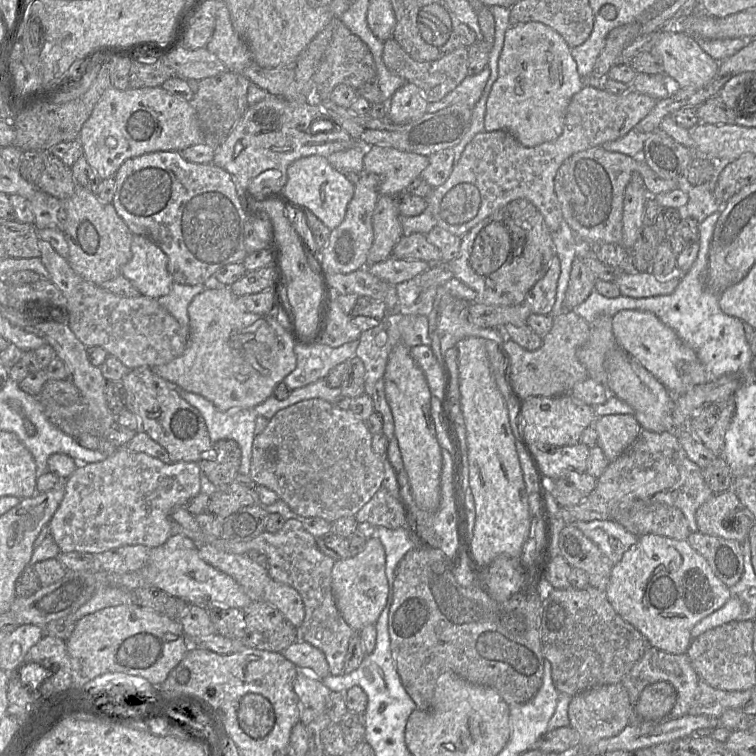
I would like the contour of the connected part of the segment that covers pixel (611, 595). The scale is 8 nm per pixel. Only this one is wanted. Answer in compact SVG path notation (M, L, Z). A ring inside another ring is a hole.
M647 534L639 537L636 544L631 546L623 555L621 561L614 564L609 583L605 589L607 599L616 613L626 622L635 627L647 640L649 646L672 654L684 654L687 652L691 642L692 628L703 618L707 617L717 609L721 608L730 597L729 587L722 582L712 571L706 559L694 550L686 540L675 540L669 537Z

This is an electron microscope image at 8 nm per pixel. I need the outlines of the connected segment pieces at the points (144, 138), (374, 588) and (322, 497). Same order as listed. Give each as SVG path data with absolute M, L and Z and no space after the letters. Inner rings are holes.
M161 86L127 90L109 87L82 125L78 139L83 156L102 180L114 177L120 166L130 158L157 151L181 152L205 143L190 102L170 94Z
M377 537L367 539L362 552L347 559L337 560L332 568L332 591L337 608L346 623L356 632L367 625L375 625L386 606L388 597L388 581L385 573L385 550Z
M320 398L303 400L278 411L265 430L255 436L249 476L256 485L274 491L300 519L319 517L333 523L342 517L354 517L382 487L384 479L383 458L373 451L372 436L365 421L350 409L340 409Z

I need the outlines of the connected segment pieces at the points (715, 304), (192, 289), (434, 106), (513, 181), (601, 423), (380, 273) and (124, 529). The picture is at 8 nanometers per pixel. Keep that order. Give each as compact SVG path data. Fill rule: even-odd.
M722 207L699 224L700 247L697 258L690 270L681 274L680 283L671 294L648 298L631 298L623 295L617 298L606 298L593 290L588 298L573 310L589 324L601 315L613 317L621 310L640 310L655 314L662 323L675 332L685 345L696 353L705 368L707 382L714 381L728 373L748 370L754 355L745 338L742 321L721 311L719 307L720 294L708 290L704 282L709 245L721 211Z
M174 282L168 294L159 297L157 300L160 305L175 317L181 327L186 328L189 336L189 315L188 307L192 299L203 292L204 284L183 285Z
M486 66L477 75L467 75L455 89L441 100L429 103L426 113L434 113L455 104L465 104L474 108L484 91L490 73L489 66Z
M585 85L566 110L561 135L550 142L525 147L505 130L478 133L465 147L448 179L425 198L437 226L462 237L474 226L517 199L530 201L541 212L551 233L564 221L554 179L562 163L577 152L622 138L644 119L657 100L632 88L625 95Z
M606 415L593 423L598 434L598 444L609 462L619 458L643 430L634 415Z
M390 256L386 260L367 265L365 268L374 276L390 283L398 285L419 276L430 267L423 260L397 259Z
M119 447L101 462L79 464L64 485L64 497L48 524L61 552L97 554L124 545L153 548L173 534L170 510L200 492L200 468L198 462L164 463Z

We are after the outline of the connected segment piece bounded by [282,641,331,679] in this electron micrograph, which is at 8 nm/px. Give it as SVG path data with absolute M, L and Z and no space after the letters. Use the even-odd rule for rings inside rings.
M295 641L282 654L305 674L319 679L331 675L324 653L307 642Z

